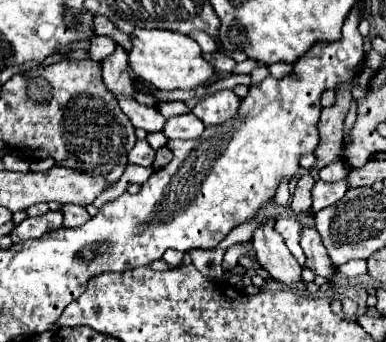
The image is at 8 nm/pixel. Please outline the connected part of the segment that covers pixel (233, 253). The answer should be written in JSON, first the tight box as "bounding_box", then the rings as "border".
{"bounding_box":[224,243,252,271],"border":[[[246,243],[246,245],[232,245],[228,251],[226,251],[226,257],[224,257],[224,271],[228,271],[228,269],[232,269],[234,265],[238,265],[238,259],[240,257],[244,257],[244,255],[248,255],[248,251],[250,251],[252,247]]]}

